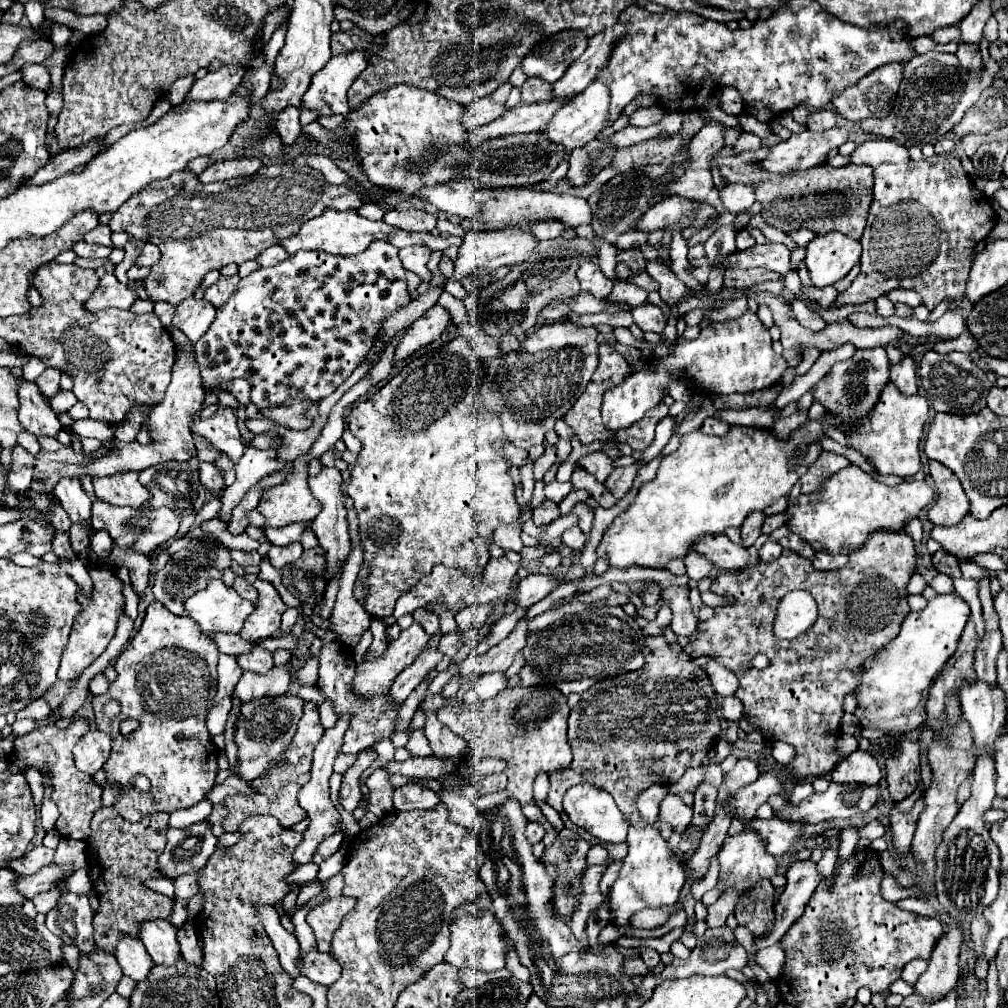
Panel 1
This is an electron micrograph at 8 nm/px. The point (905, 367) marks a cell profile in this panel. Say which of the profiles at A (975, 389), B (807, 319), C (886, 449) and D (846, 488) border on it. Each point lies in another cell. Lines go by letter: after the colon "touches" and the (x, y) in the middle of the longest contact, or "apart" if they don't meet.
A: touches (918, 378)
B: apart
C: touches (901, 391)
D: apart

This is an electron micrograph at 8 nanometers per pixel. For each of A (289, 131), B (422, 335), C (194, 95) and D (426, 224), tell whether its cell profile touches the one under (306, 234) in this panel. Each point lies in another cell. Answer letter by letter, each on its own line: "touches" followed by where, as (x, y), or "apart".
A: apart
B: apart
C: apart
D: touches (404, 228)

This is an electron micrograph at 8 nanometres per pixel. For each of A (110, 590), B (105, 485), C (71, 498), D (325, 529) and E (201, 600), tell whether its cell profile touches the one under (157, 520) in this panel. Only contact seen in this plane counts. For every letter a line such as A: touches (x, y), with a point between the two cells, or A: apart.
A: apart
B: touches (115, 505)
C: touches (91, 508)
D: apart
E: apart

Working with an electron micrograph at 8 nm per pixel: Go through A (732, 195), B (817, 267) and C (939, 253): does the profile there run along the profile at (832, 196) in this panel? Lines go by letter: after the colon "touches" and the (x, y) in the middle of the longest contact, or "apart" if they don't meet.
A: touches (745, 182)
B: touches (840, 232)
C: touches (870, 204)

